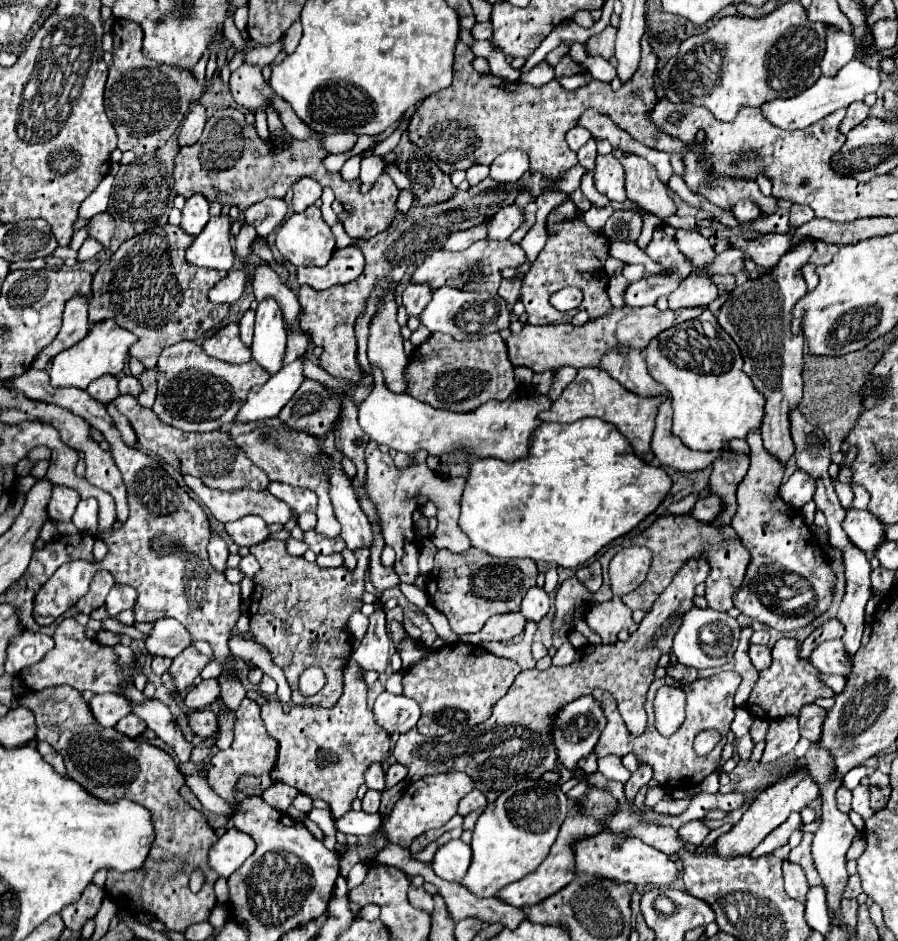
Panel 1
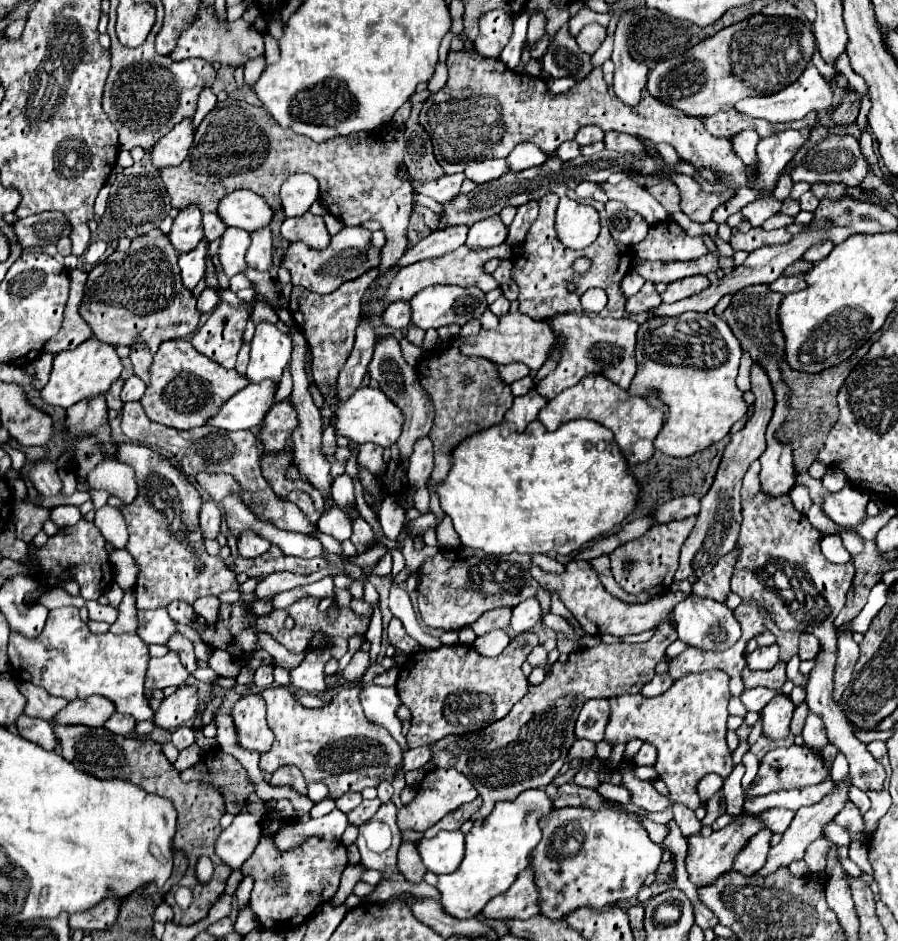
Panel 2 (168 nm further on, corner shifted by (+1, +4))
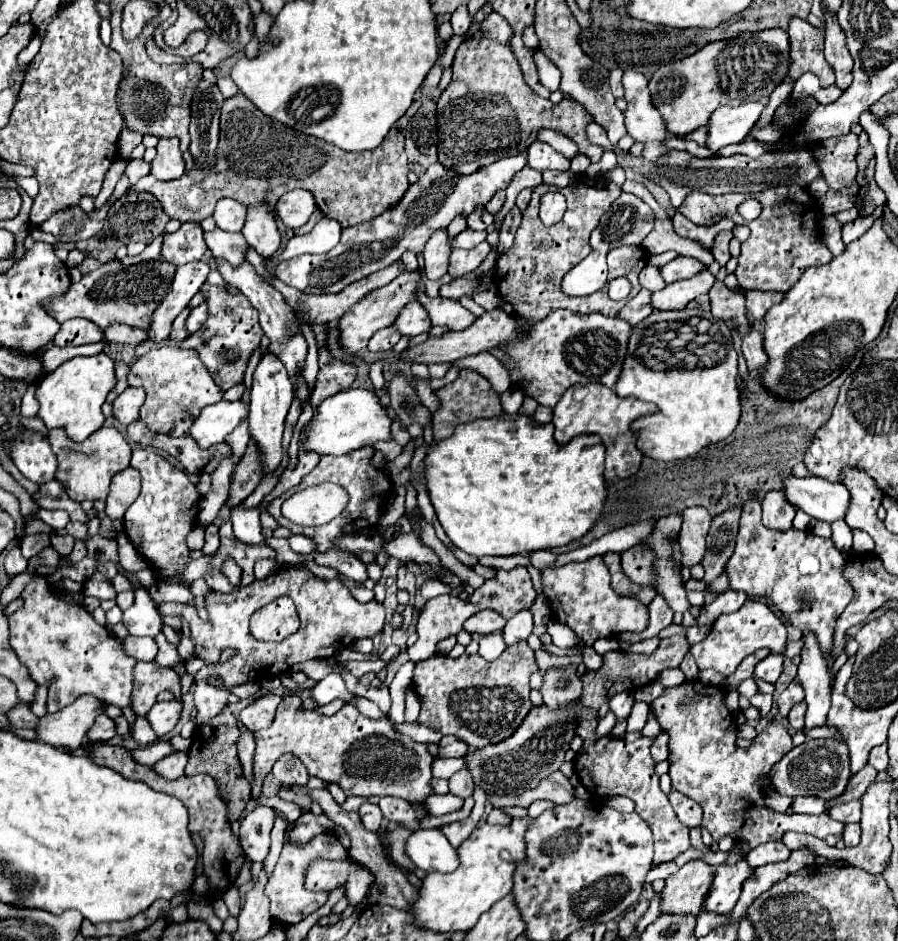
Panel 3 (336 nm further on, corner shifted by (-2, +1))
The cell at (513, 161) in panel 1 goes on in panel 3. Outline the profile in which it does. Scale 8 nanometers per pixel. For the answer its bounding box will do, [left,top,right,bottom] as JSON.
[527,141,569,171]

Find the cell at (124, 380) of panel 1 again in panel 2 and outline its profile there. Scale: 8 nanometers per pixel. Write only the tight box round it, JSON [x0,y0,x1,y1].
[120,376,146,402]

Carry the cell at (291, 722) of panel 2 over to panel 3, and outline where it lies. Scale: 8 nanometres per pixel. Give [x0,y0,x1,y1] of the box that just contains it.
[253,695,433,805]

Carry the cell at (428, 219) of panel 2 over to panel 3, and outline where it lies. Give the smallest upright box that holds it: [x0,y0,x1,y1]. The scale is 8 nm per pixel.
[423,229,451,281]

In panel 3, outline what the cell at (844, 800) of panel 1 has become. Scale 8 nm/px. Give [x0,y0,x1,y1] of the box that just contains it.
[843,823,861,847]

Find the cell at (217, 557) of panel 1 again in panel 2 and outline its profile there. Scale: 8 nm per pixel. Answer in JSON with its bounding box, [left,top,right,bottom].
[200,502,222,538]

